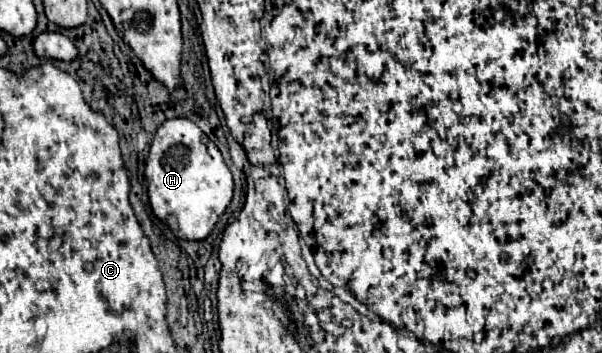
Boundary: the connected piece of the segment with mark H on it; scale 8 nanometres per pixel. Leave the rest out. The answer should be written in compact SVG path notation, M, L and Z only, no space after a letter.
M189 118L165 120L157 128L149 148L145 178L153 214L163 222L175 220L175 236L183 240L205 240L233 196L231 170L219 148Z

